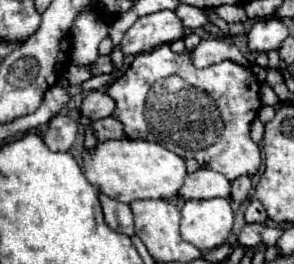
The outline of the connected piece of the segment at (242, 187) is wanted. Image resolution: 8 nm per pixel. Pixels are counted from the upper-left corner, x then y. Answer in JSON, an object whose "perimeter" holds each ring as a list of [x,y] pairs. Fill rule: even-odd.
{"perimeter":[[[239,176],[233,180],[233,190],[231,190],[231,198],[235,202],[243,202],[245,196],[251,190],[251,176]]]}

